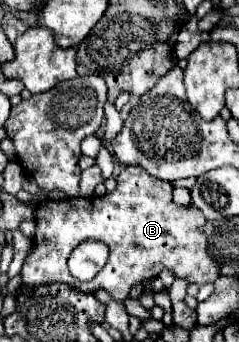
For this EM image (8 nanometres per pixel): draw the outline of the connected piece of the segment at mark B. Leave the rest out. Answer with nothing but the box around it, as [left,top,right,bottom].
[22,166,220,302]

